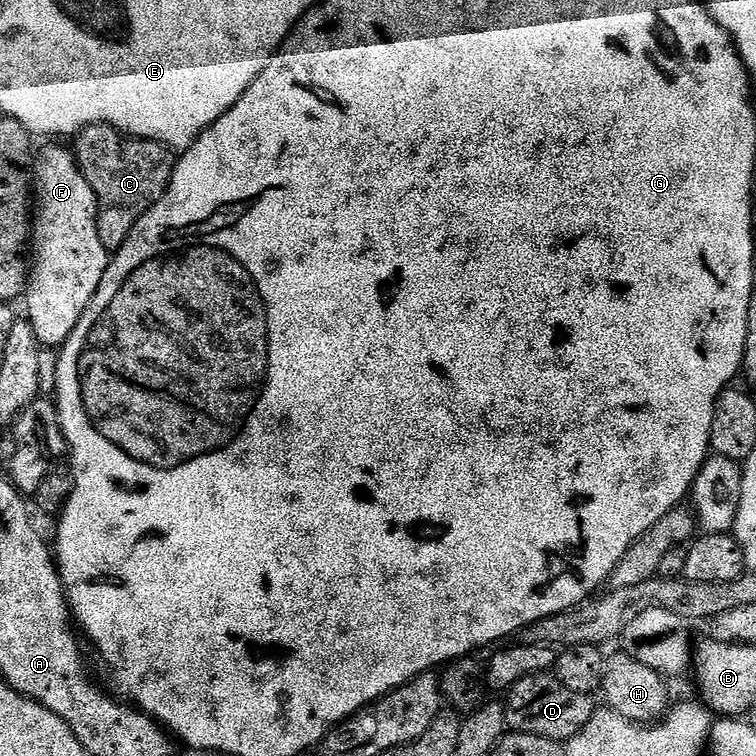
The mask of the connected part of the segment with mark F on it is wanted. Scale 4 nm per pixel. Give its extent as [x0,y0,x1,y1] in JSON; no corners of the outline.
[26,142,110,346]

